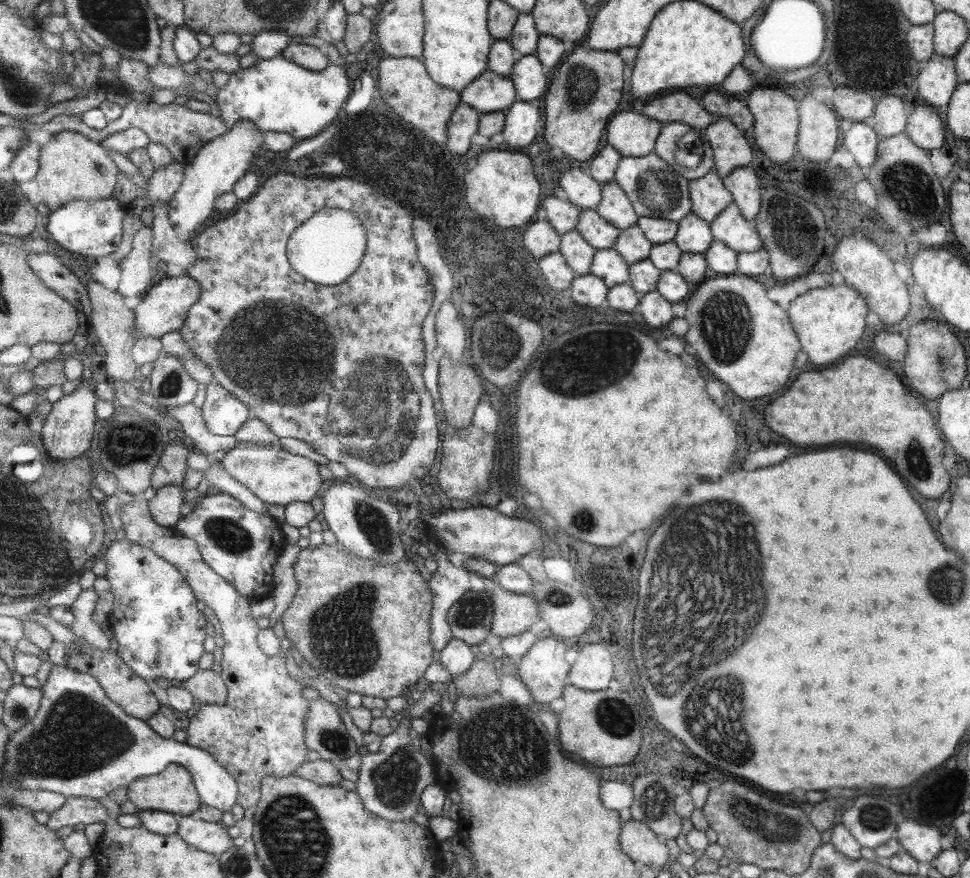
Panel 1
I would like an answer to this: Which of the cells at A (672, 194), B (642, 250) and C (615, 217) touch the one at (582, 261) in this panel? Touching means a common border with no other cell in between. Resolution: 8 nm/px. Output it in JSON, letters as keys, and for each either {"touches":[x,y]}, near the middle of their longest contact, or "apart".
{"A":"apart","B":"apart","C":"apart"}

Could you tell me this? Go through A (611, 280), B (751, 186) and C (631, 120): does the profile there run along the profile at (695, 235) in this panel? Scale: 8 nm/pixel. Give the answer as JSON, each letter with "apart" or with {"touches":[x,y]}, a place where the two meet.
{"A":"apart","B":"apart","C":"apart"}

